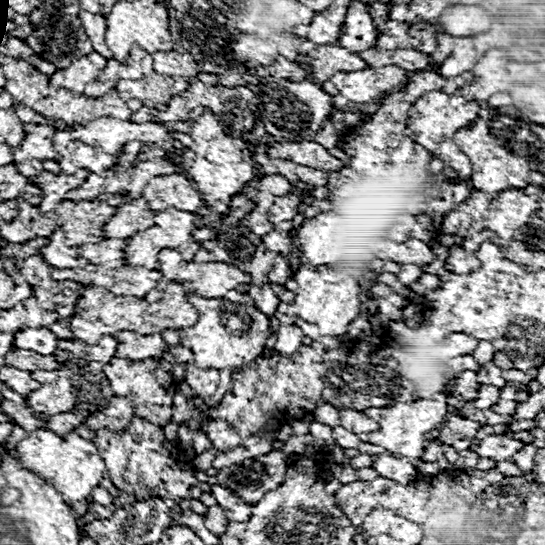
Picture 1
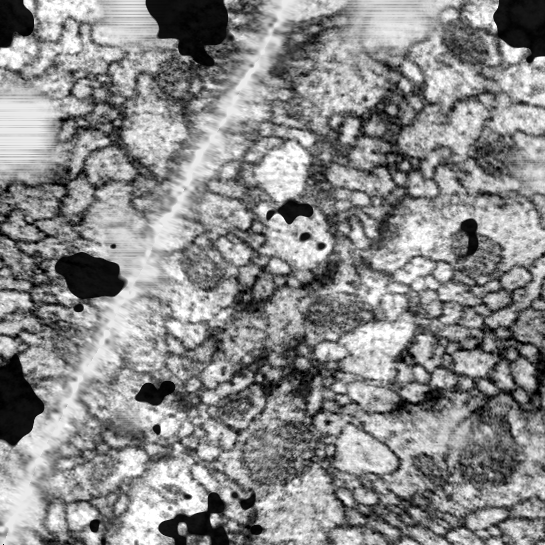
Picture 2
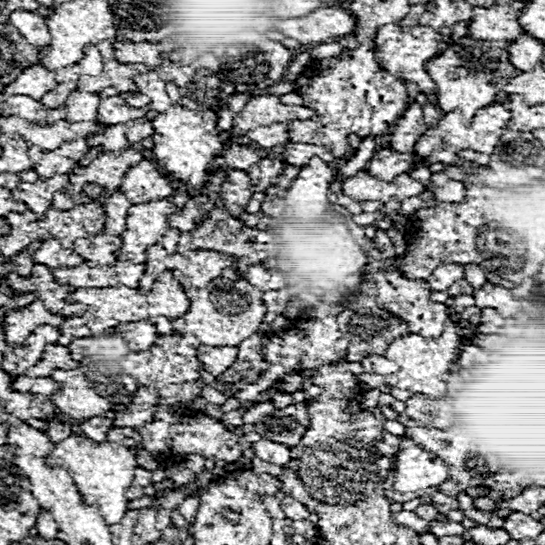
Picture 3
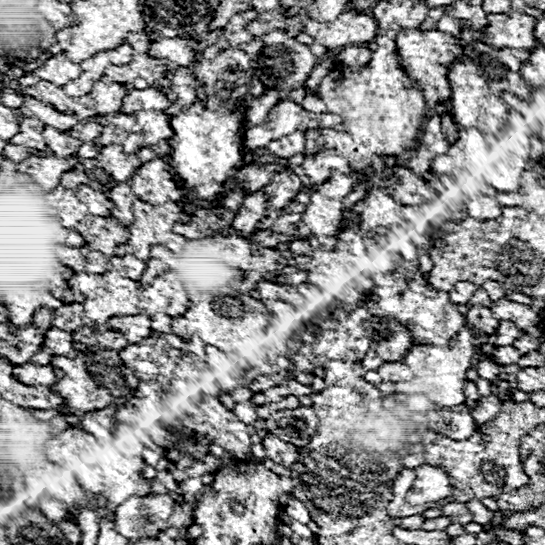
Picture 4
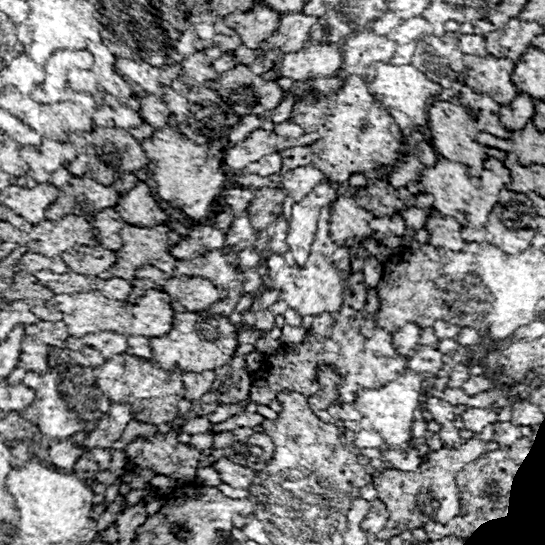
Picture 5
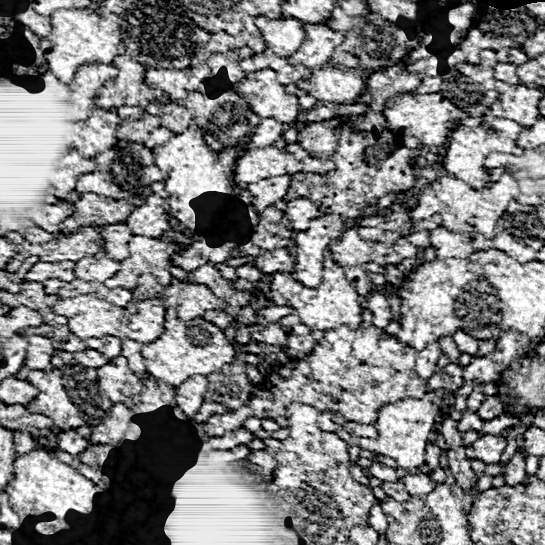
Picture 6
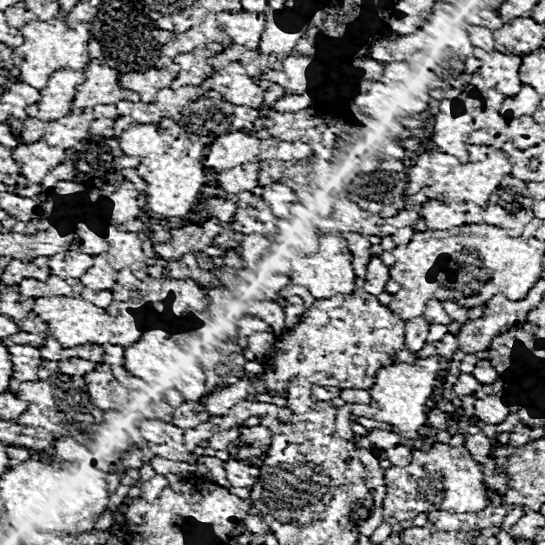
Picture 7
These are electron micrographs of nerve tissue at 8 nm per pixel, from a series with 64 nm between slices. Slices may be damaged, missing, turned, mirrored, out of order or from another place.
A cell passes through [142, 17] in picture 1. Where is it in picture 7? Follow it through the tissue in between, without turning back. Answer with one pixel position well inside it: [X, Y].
[48, 46]

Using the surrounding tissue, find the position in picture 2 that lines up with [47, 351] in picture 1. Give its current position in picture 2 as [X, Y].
[31, 314]

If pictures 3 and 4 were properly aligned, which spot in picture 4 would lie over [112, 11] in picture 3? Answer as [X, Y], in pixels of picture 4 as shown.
[146, 3]

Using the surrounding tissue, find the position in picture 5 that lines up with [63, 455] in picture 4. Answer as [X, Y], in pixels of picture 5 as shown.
[21, 486]

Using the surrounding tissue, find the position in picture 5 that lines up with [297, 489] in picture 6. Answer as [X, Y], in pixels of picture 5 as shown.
[293, 471]

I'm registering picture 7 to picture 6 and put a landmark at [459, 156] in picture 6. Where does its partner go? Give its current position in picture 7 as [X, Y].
[446, 127]

